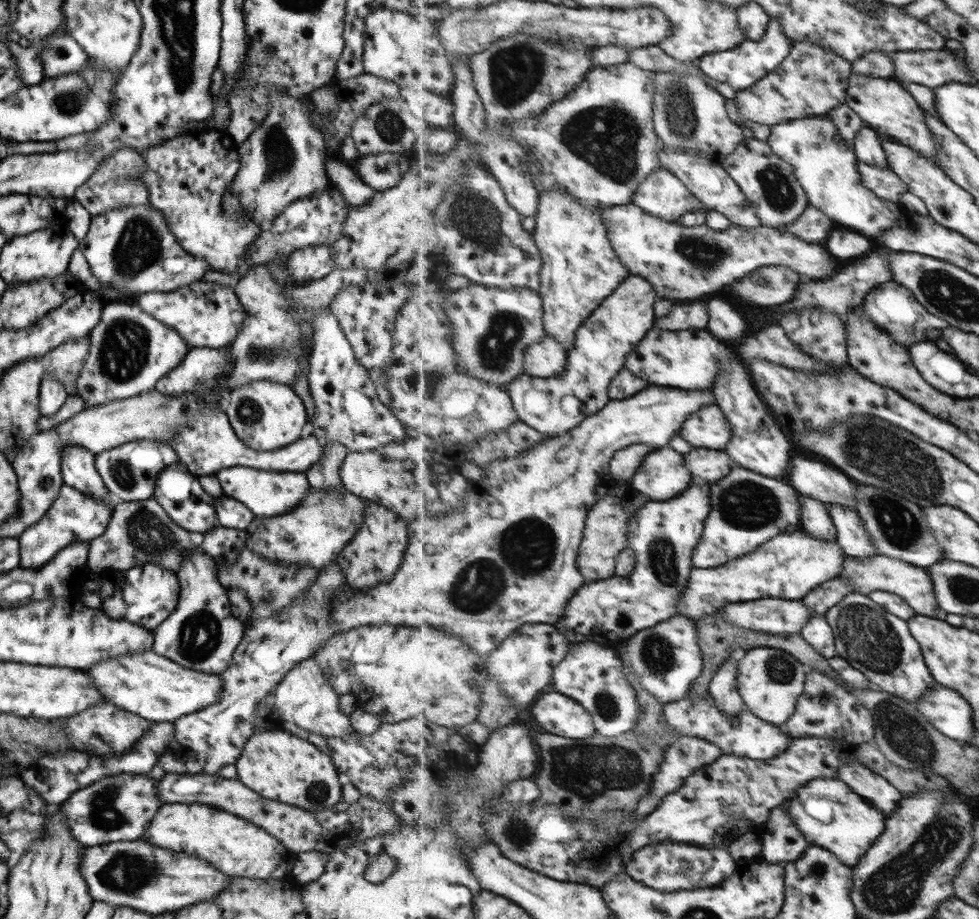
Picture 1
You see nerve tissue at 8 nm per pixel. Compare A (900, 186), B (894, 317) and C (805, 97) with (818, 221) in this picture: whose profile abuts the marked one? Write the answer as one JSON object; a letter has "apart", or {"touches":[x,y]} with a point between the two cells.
{"A":"apart","B":"apart","C":"apart"}

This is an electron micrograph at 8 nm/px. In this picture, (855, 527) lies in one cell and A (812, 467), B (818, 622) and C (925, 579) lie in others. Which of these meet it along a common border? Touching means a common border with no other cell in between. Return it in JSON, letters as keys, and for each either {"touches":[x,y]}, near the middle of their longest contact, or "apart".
{"A":{"touches":[842,505]},"B":"apart","C":{"touches":[862,559]}}

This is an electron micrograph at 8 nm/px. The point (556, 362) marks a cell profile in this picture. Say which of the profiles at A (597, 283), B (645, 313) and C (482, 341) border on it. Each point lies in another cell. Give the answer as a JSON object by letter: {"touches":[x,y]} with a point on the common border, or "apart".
{"A":{"touches":[558,340]},"B":{"touches":[551,376]},"C":{"touches":[525,350]}}

